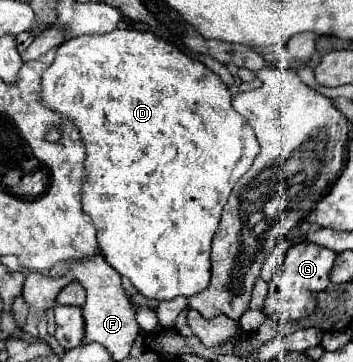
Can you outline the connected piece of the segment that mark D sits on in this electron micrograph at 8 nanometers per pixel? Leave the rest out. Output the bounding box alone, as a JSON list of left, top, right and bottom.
[40,28,260,300]

